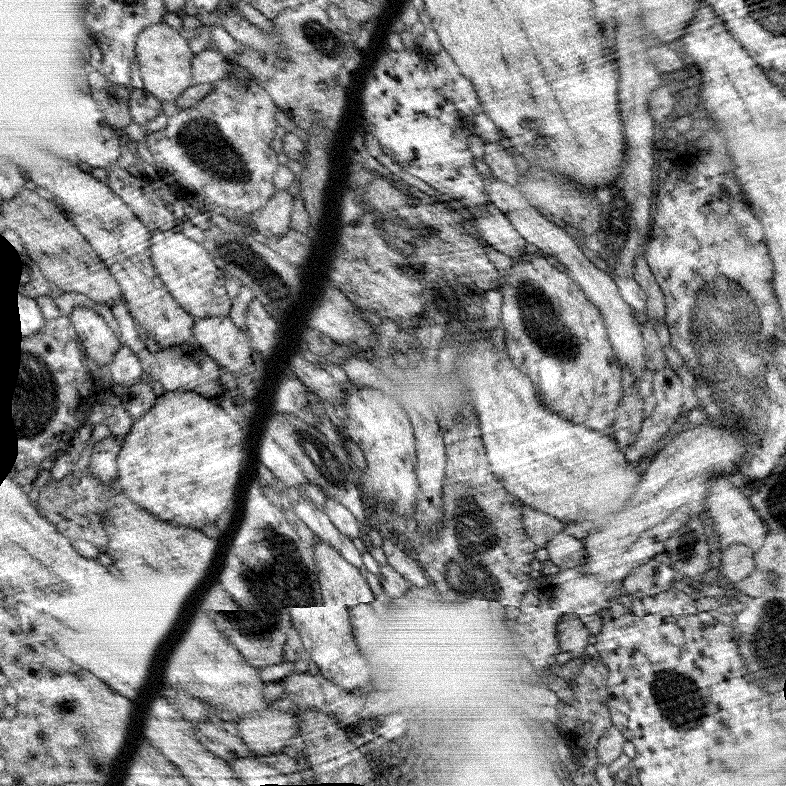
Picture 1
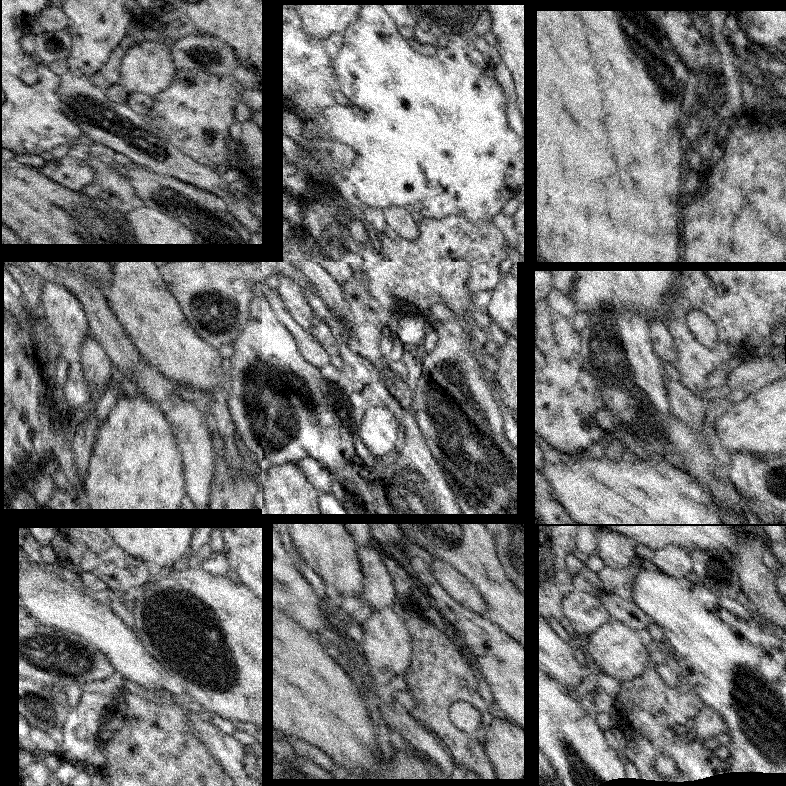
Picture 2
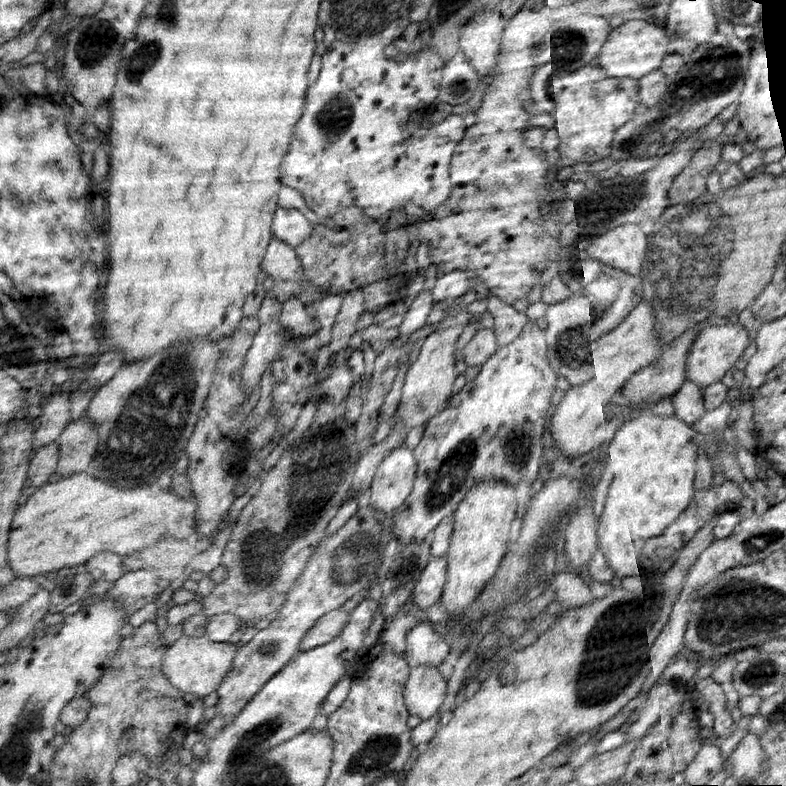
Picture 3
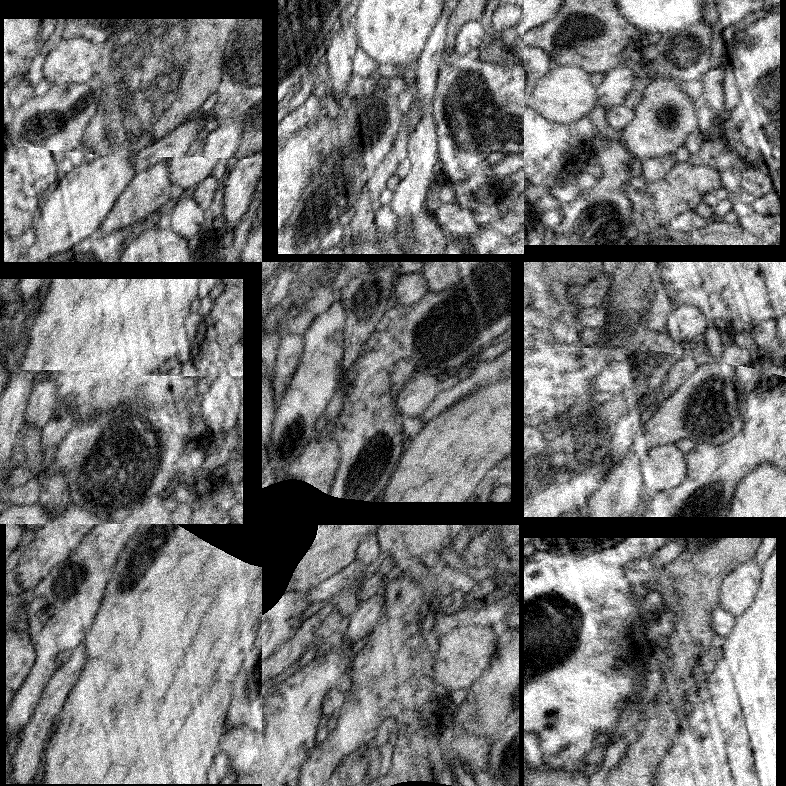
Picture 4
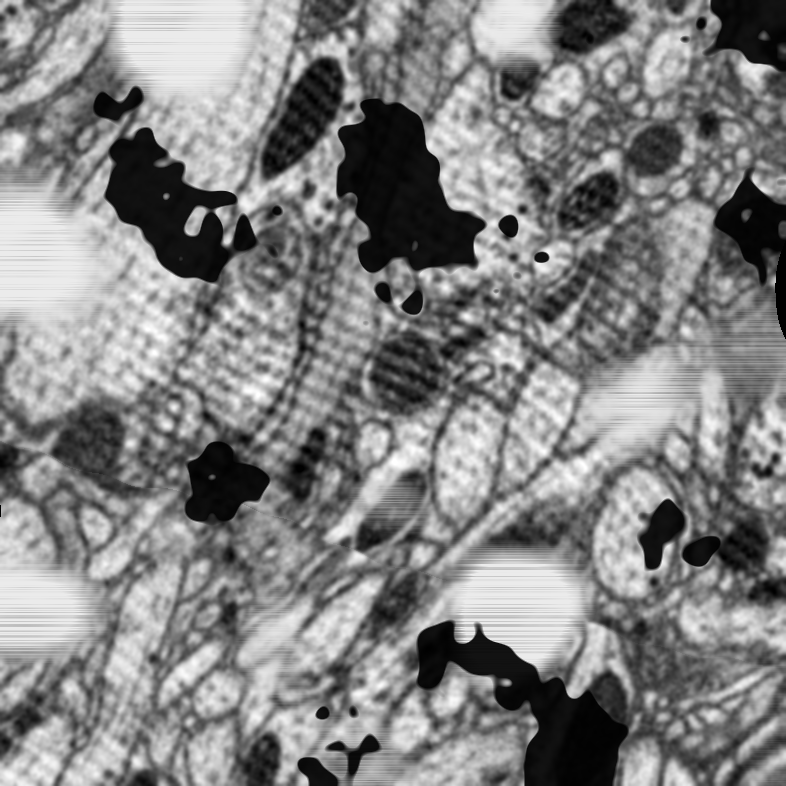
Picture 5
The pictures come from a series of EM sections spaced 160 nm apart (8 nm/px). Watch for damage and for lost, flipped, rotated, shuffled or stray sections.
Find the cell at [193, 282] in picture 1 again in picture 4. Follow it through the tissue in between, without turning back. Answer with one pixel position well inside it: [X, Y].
[75, 62]

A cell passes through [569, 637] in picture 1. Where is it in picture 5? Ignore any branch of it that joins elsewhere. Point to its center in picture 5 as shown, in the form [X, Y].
[220, 693]

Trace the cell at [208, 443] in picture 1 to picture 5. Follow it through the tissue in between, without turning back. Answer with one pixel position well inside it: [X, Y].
[632, 546]

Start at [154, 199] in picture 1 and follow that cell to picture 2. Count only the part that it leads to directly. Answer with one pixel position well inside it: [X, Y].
[73, 173]

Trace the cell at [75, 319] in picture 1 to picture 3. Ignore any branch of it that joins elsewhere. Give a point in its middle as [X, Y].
[720, 347]

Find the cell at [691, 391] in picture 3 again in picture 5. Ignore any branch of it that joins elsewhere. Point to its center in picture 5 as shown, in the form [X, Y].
[677, 454]

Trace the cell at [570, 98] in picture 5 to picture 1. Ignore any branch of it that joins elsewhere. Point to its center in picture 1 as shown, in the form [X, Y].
[163, 56]

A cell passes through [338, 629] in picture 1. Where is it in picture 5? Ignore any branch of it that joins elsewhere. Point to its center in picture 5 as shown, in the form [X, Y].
[467, 455]

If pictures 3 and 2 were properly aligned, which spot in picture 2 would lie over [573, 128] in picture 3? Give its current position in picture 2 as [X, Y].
[211, 133]

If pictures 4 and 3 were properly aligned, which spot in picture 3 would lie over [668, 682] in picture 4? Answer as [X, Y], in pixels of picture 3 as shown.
[418, 154]

